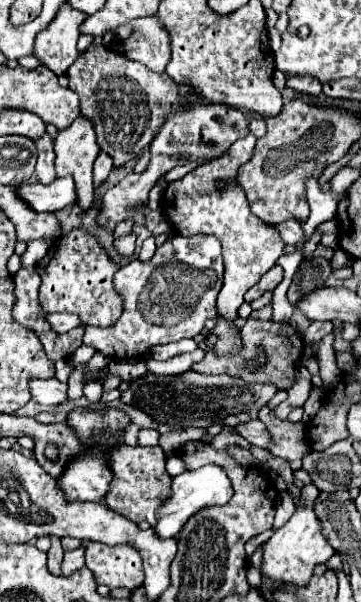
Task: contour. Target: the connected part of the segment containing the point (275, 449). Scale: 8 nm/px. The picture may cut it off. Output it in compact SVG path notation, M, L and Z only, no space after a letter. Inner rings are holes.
M263 406L263 410L259 410L257 418L267 426L271 440L269 440L269 452L273 456L279 456L283 460L287 460L291 464L291 470L301 470L301 460L303 456L307 456L311 452L309 442L307 442L307 434L305 434L305 426L295 426L291 422L283 422L279 418L273 418L271 410L267 406Z

